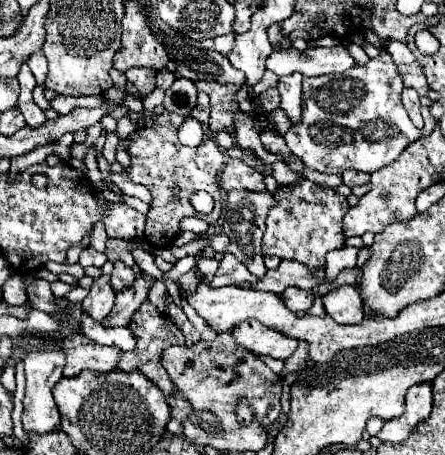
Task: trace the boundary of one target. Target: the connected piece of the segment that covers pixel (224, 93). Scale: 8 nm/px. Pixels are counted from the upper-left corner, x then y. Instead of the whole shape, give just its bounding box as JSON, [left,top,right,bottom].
[194,81,240,135]

